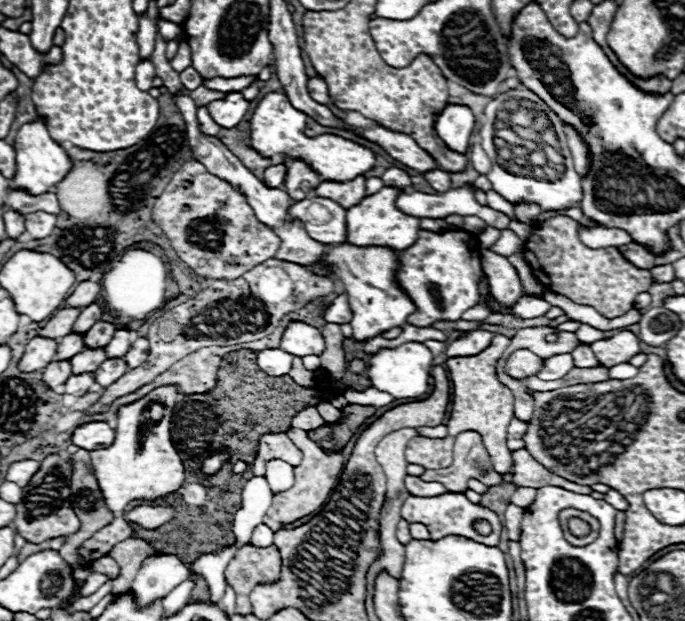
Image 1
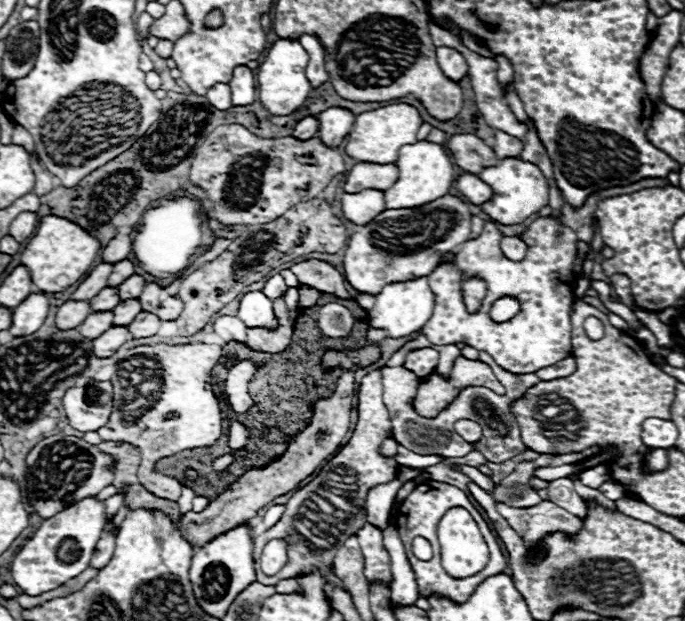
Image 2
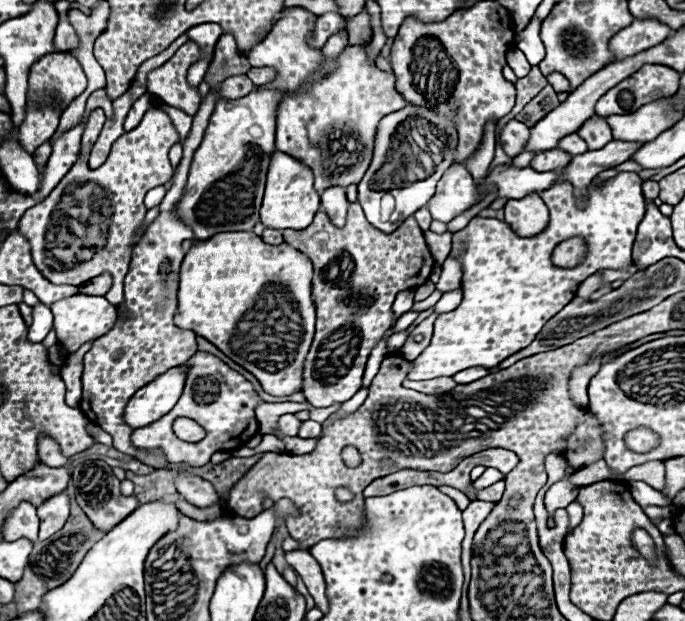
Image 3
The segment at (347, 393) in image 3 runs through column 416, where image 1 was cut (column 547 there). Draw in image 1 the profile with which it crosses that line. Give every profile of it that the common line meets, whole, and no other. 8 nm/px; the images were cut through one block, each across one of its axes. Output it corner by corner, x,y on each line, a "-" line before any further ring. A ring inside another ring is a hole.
568,216
552,218
546,224
534,228
534,234
528,238
524,248
524,258
538,274
538,280
576,304
588,304
596,308
606,318
616,318
634,308
634,298
638,292
646,292
652,284
650,270
632,266
622,258
618,248
586,248
578,240
576,220

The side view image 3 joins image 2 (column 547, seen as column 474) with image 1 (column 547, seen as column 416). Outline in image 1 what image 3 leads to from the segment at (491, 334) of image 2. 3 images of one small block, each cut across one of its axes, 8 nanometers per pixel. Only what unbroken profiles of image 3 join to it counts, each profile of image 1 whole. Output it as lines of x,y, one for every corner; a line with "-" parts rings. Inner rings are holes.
558,354
544,358
544,368
538,372
538,378
542,380
556,380
568,374
574,368
574,360
570,354

